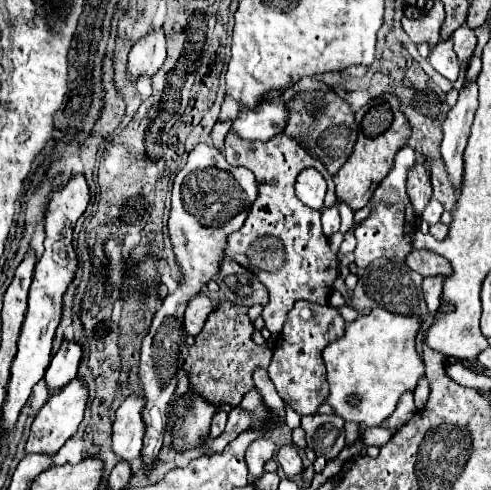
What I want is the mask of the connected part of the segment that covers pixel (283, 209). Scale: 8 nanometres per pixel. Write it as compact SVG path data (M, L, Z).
M231 130L225 136L225 158L233 166L249 168L259 184L259 198L255 200L245 224L237 232L227 236L225 256L237 260L243 268L247 268L247 244L251 244L255 236L263 236L263 232L275 232L275 236L279 236L279 240L287 244L287 264L283 264L283 272L253 272L269 292L269 302L263 306L261 314L265 326L269 328L271 334L279 334L287 312L293 308L293 302L307 300L315 304L327 304L333 292L333 282L339 276L337 254L329 248L329 238L323 234L321 212L305 206L297 198L295 178L305 168L317 168L329 184L325 196L325 200L329 200L329 206L337 202L335 182L333 176L327 172L327 168L323 168L319 160L315 160L309 152L305 152L303 146L287 134L279 134L269 142L251 142L243 140Z

